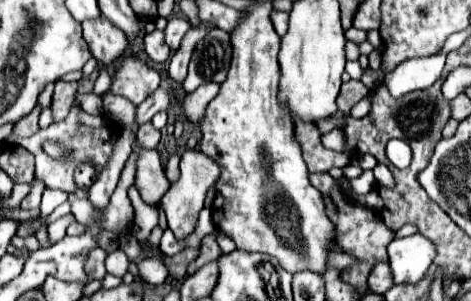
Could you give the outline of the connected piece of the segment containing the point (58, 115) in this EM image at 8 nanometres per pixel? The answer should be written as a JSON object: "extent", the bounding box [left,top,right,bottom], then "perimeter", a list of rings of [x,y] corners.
{"extent":[53,81,79,121],"perimeter":[[[57,81],[55,83],[55,95],[53,95],[53,117],[55,121],[63,121],[71,107],[77,101],[77,87],[79,83],[67,83],[67,81]]]}

